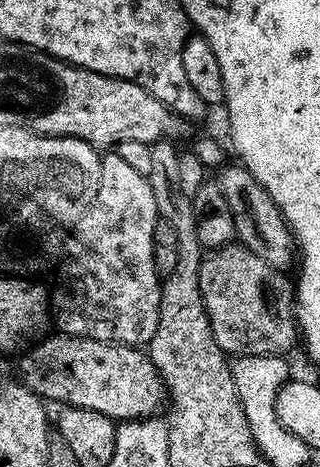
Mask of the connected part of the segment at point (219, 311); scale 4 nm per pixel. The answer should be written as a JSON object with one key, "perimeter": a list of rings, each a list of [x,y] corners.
{"perimeter":[[[229,244],[209,249],[198,265],[202,304],[209,317],[210,329],[220,349],[228,356],[266,356],[267,354],[287,355],[287,350],[298,342],[298,323],[294,286],[287,273],[275,270],[262,256],[254,256],[243,244]]]}

